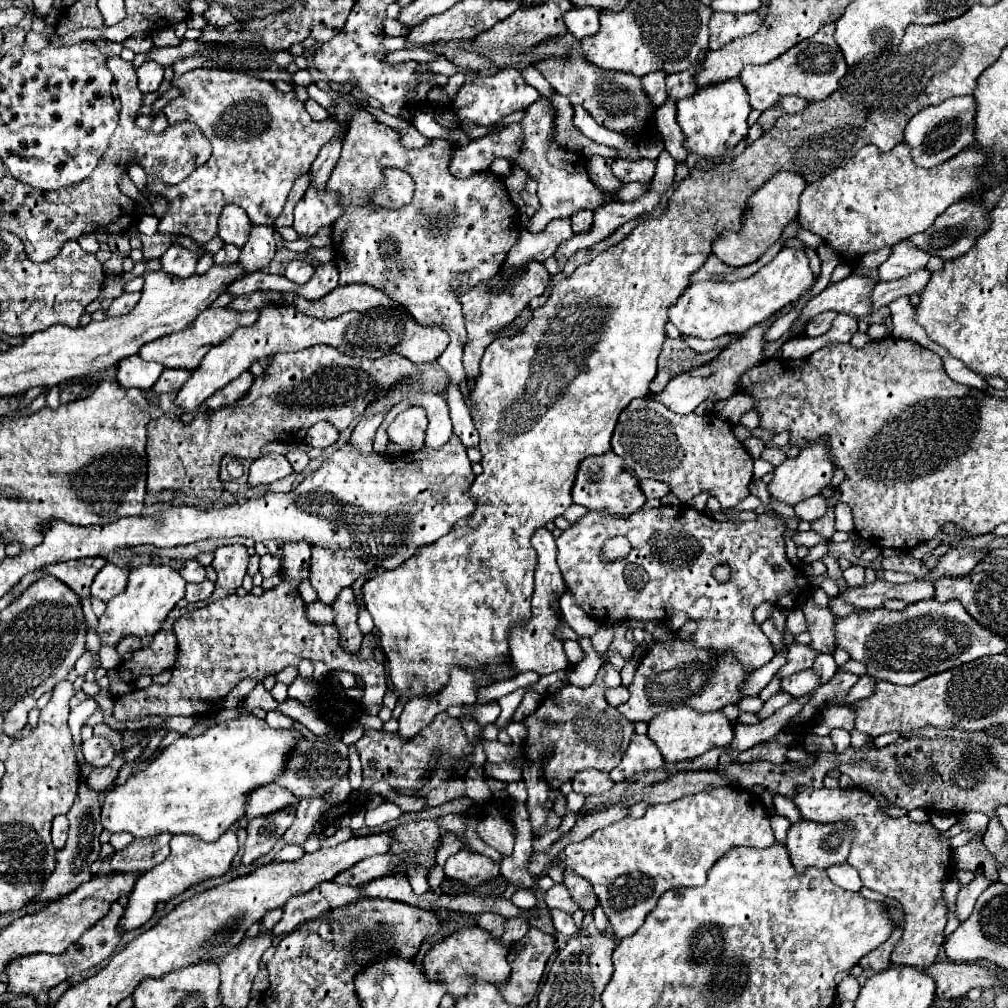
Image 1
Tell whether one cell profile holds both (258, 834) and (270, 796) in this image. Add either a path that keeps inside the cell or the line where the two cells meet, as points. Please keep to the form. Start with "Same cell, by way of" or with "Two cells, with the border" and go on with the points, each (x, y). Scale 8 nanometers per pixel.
Two cells, with the border (251, 819), (256, 818), (257, 816), (272, 814), (277, 810), (290, 808), (296, 809)

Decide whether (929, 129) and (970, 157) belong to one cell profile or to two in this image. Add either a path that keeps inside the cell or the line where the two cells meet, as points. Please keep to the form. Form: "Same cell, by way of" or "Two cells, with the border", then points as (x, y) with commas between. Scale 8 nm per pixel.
Two cells, with the border (903, 142), (910, 146), (913, 162), (917, 166), (925, 168), (932, 168), (937, 166), (937, 164), (942, 164), (965, 150), (965, 148), (975, 144)

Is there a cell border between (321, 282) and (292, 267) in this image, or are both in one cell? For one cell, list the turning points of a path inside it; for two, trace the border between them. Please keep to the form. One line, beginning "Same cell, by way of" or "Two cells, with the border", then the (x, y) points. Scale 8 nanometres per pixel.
Two cells, with the border (295, 284), (307, 284), (307, 282), (313, 277), (313, 274), (315, 273), (315, 264)

